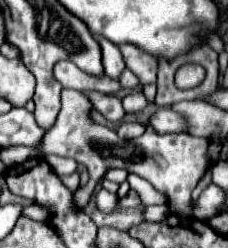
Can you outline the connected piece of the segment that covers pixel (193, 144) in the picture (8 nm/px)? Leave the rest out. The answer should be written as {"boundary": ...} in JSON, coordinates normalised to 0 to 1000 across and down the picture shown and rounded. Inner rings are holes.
{"boundary":[[[276,363],[268,371],[268,452],[232,516],[206,524],[180,573],[180,629],[250,621],[285,637],[320,637],[364,661],[408,718],[408,685],[469,677],[557,677],[662,742],[724,750],[838,750],[838,774],[864,758],[899,694],[917,685],[917,556],[838,556],[820,540],[689,540],[662,508],[645,508],[636,540],[592,565],[531,565],[513,532],[417,500],[390,476],[399,419],[346,363]]]}

